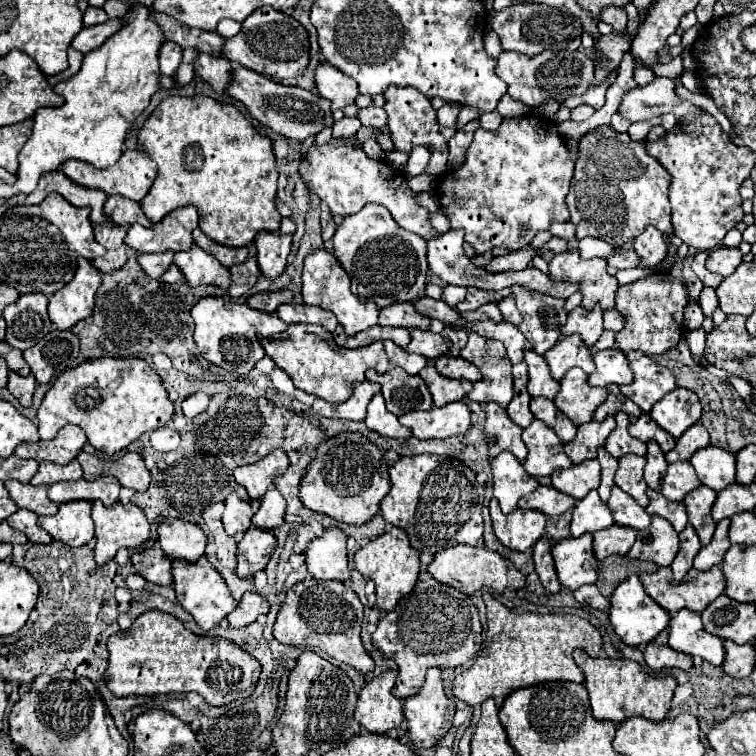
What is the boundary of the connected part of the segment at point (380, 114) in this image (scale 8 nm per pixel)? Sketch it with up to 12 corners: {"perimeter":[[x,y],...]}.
{"perimeter":[[381,107],[361,109],[365,127],[387,127],[387,113]]}

